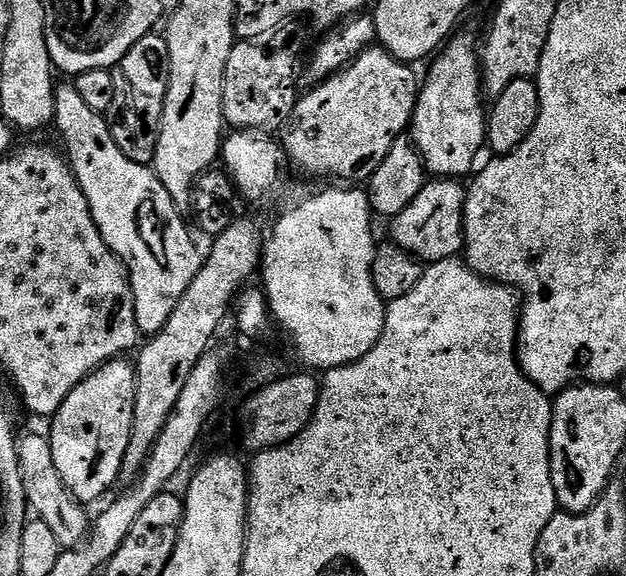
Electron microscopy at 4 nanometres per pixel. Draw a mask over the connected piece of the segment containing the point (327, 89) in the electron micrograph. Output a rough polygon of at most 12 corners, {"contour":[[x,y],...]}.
{"contour":[[371,45],[294,104],[289,166],[369,181],[419,76]]}

